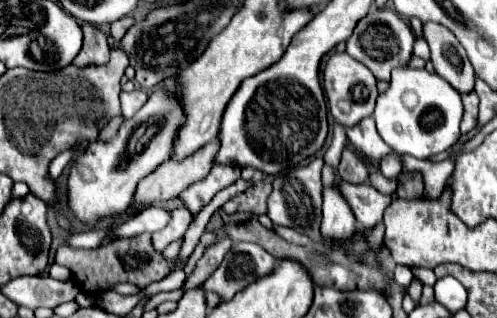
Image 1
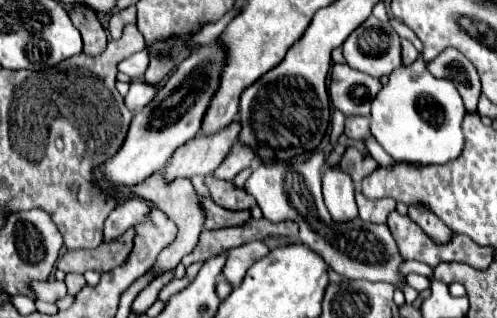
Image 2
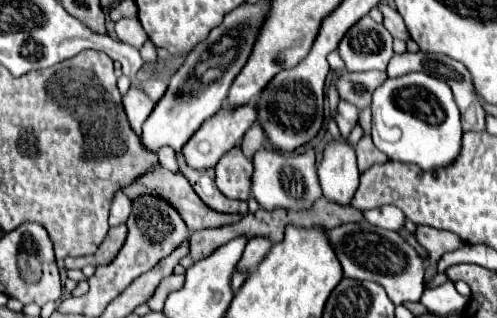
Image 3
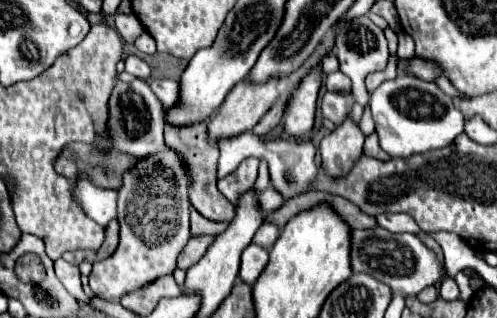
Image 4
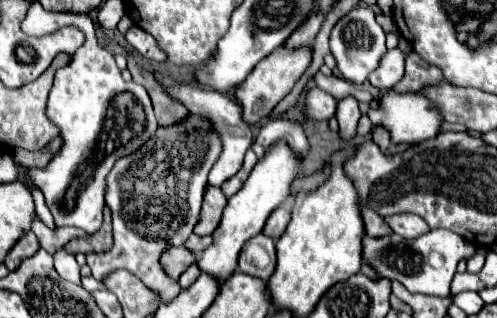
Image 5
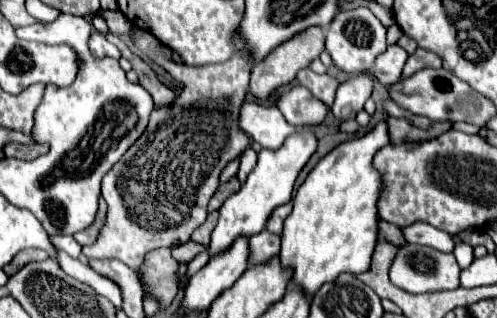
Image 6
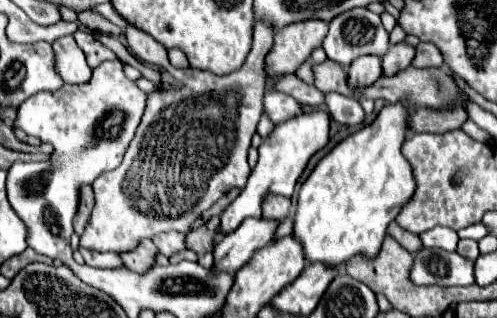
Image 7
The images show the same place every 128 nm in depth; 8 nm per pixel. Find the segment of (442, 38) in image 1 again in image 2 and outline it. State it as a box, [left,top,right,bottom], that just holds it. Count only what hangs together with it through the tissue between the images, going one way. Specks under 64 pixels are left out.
[426,48,480,112]

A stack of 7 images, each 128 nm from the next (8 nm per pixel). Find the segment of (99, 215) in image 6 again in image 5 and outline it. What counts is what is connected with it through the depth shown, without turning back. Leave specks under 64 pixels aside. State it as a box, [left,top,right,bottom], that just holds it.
[66,210,112,254]

